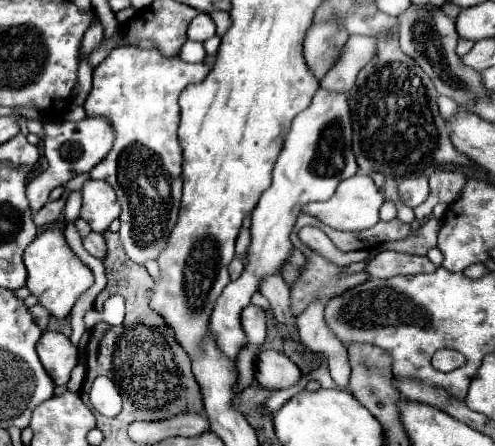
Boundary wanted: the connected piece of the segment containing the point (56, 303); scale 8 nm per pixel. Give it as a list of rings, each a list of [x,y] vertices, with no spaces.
[[[46,229],[38,233],[24,251],[24,265],[28,269],[26,287],[32,291],[32,295],[40,299],[40,305],[46,307],[48,313],[58,319],[66,317],[72,305],[76,303],[78,295],[84,293],[94,283],[92,271],[70,249],[62,229]]]

